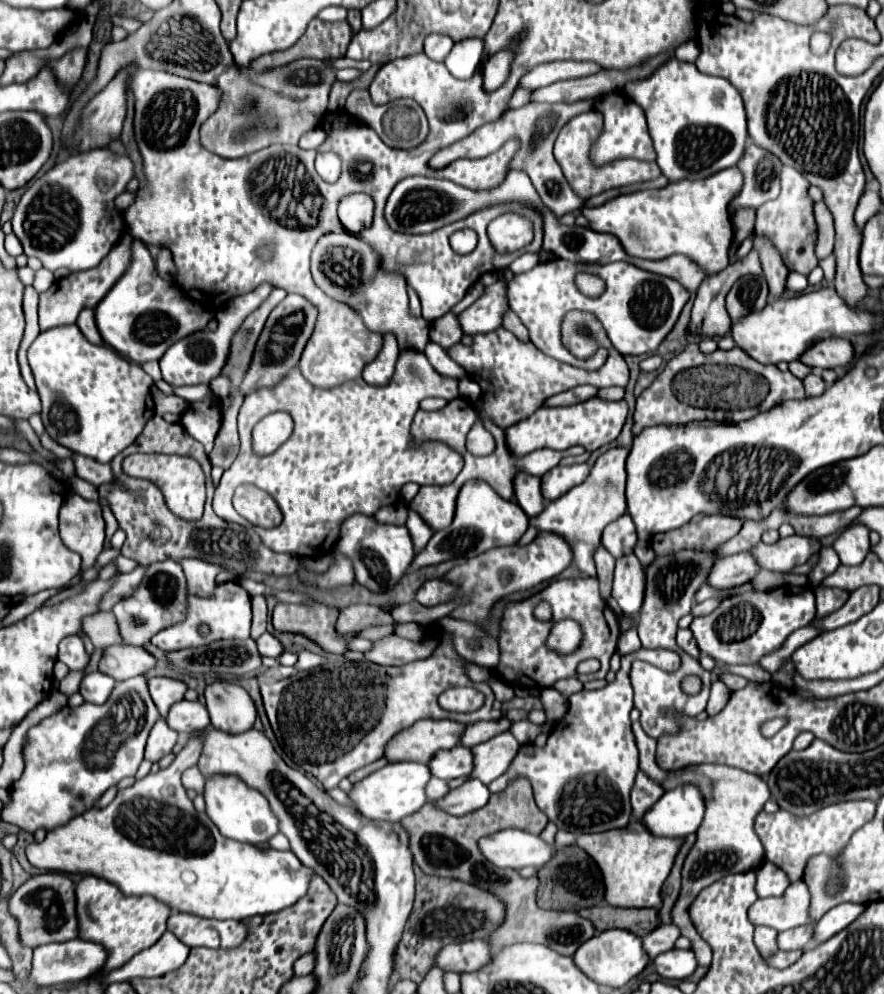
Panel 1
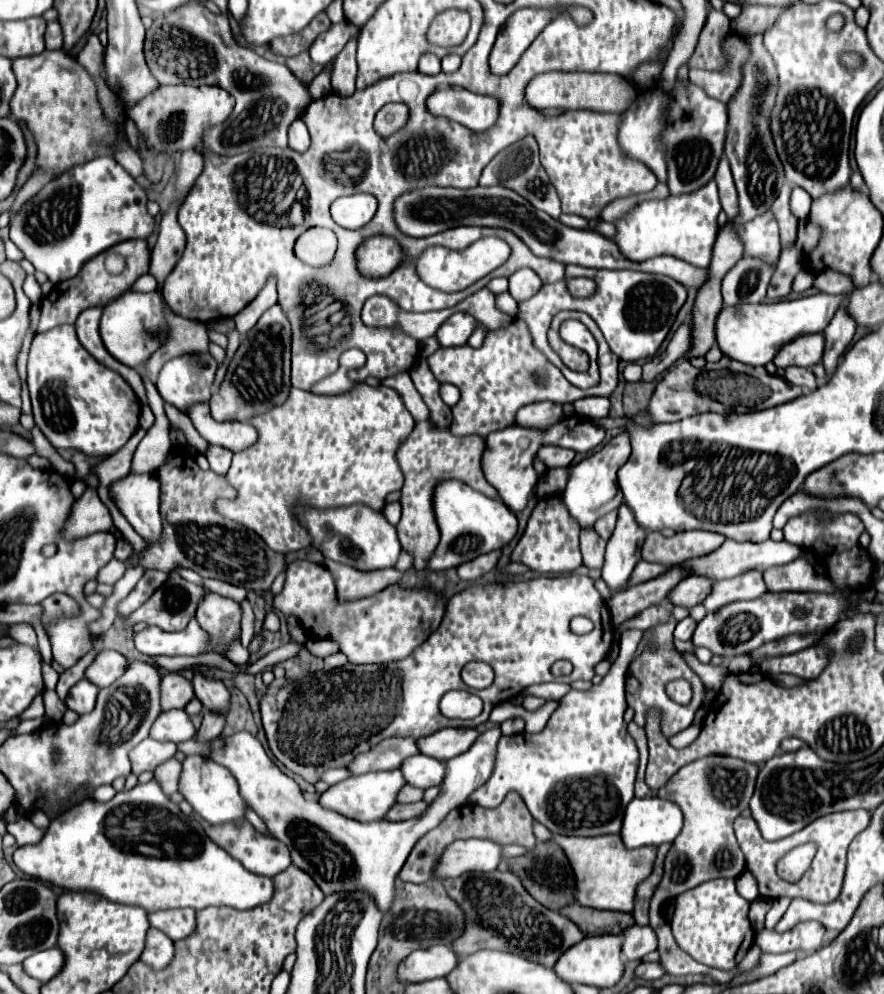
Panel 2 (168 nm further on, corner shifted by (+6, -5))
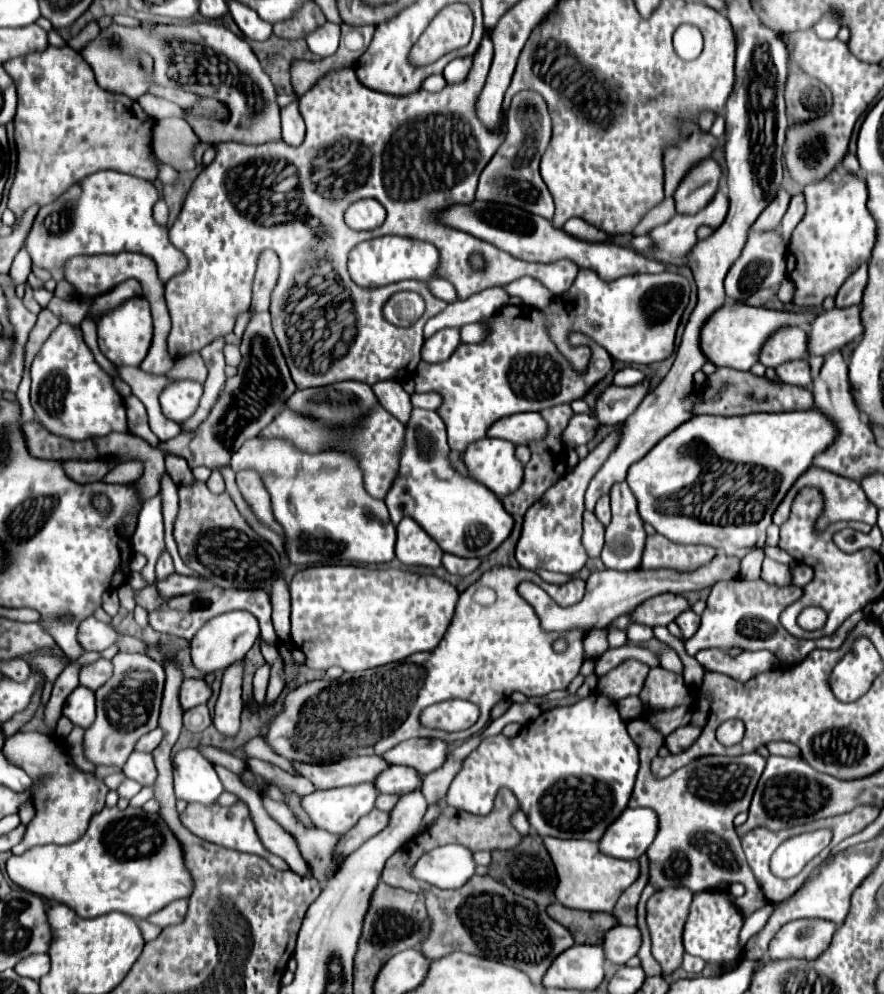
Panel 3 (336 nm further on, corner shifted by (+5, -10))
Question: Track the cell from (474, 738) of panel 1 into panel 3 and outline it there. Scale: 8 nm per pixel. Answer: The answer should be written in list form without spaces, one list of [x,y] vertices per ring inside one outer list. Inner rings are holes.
[[[413,738],[397,744],[393,750],[385,752],[385,760],[391,764],[413,766],[421,774],[429,774],[445,764],[449,756],[449,742],[431,738]]]

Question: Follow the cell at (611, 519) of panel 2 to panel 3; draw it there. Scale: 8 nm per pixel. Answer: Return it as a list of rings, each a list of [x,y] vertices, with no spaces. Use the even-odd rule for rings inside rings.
[[[601,496],[597,506],[595,506],[595,516],[603,522],[603,526],[609,526],[611,522],[611,508],[609,508],[609,496]]]

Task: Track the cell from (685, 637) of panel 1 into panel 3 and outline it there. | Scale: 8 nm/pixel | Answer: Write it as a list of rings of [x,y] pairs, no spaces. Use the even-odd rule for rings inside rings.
[[[687,610],[685,614],[681,614],[677,620],[677,626],[681,628],[681,634],[683,634],[683,640],[689,640],[695,632],[697,632],[697,628],[699,628],[699,622],[701,622],[701,618],[693,612],[693,610]]]

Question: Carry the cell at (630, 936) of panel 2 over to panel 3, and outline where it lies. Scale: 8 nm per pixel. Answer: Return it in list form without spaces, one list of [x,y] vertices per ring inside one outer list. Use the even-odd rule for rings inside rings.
[[[615,926],[605,934],[605,954],[613,964],[625,964],[629,958],[637,956],[641,948],[641,932],[639,928]]]

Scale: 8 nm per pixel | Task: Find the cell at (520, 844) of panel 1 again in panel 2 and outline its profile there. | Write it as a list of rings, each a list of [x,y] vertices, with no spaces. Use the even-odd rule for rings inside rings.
[[[458,839],[436,861],[434,877],[450,879],[468,871],[494,871],[502,859],[500,845],[486,839]]]

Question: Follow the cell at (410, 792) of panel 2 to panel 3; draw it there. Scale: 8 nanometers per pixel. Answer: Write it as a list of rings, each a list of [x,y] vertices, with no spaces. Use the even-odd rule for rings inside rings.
[[[379,794],[379,798],[377,798],[377,808],[379,810],[385,810],[385,812],[391,812],[393,810],[393,806],[399,802],[399,798],[401,796],[397,796],[397,794]]]

